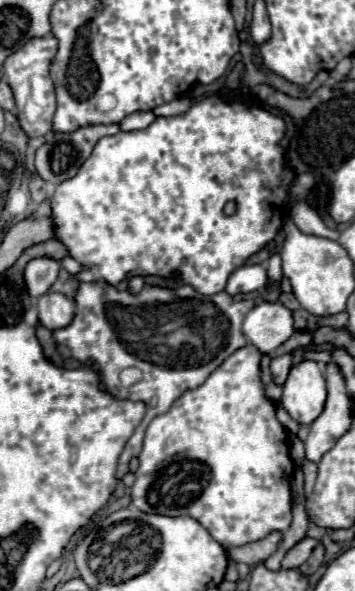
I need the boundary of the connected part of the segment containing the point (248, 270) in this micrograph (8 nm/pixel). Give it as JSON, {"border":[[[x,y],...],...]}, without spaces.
{"border":[[[244,264],[230,274],[228,284],[226,284],[226,292],[230,296],[260,292],[266,284],[266,278],[268,278],[268,274],[262,264]]]}

